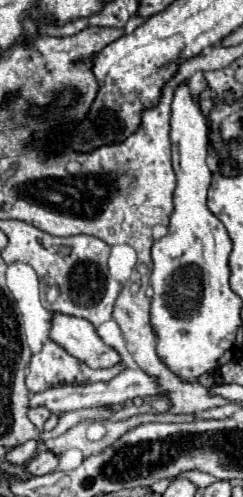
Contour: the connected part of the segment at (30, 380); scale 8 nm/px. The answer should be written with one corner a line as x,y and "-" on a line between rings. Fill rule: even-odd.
48,340
28,364
26,386
30,392
44,392
44,388
54,388
60,384
90,384
110,380
120,370
120,366
114,366
110,370
92,370
84,362
76,360
72,354
64,352
60,344

